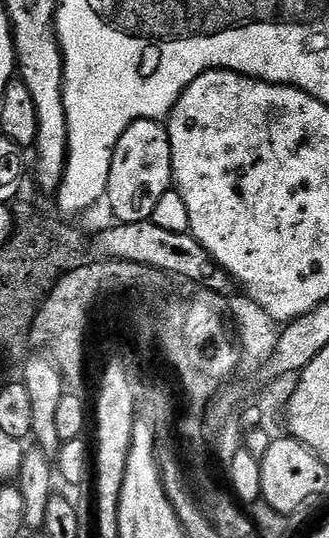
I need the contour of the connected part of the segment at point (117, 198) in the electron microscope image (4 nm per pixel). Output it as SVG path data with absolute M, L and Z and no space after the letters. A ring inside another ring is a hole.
M142 119L129 125L129 129L121 133L113 153L106 206L111 206L112 213L123 223L146 224L153 209L157 209L157 201L161 201L161 197L172 190L172 169L171 146L166 126L158 119Z

